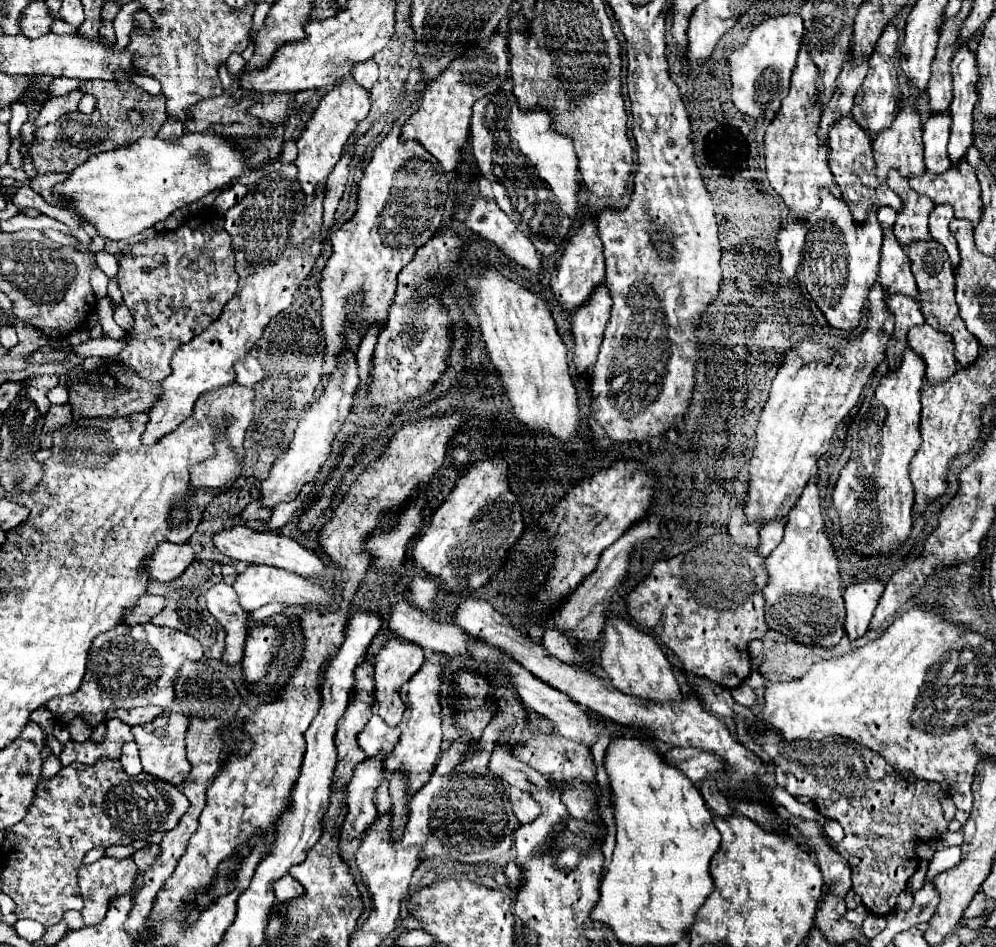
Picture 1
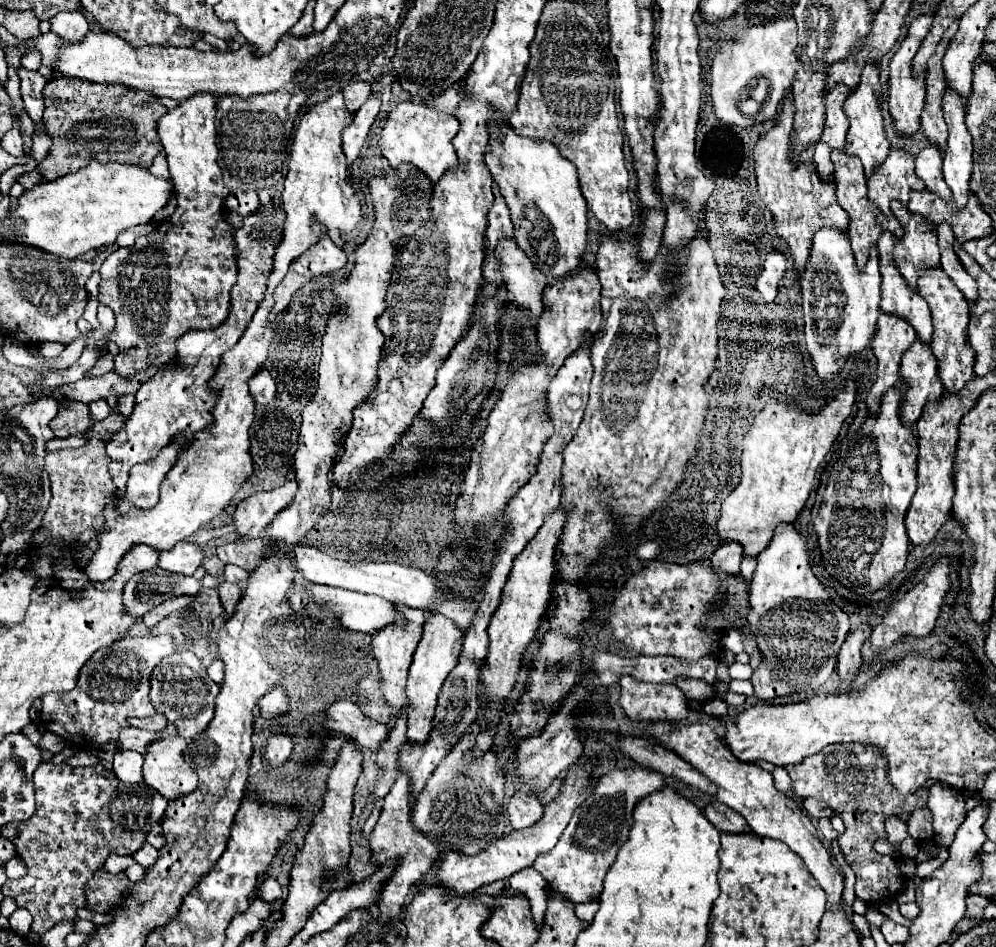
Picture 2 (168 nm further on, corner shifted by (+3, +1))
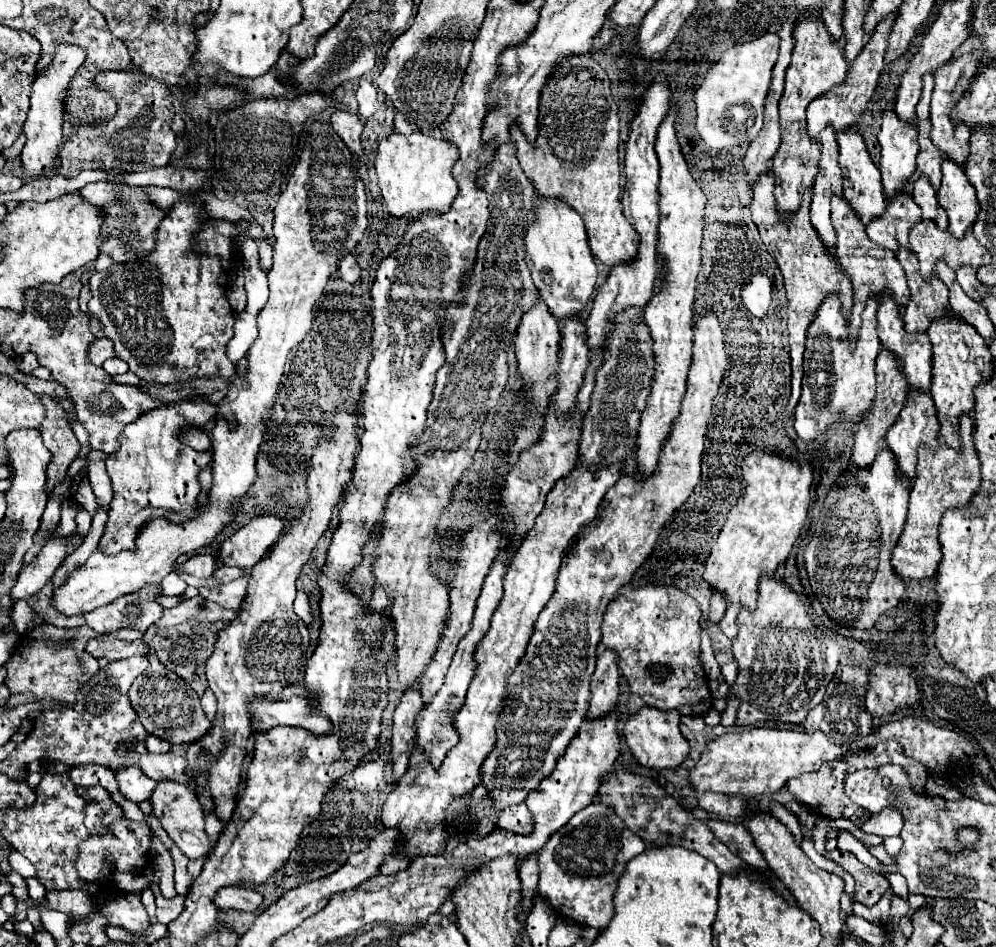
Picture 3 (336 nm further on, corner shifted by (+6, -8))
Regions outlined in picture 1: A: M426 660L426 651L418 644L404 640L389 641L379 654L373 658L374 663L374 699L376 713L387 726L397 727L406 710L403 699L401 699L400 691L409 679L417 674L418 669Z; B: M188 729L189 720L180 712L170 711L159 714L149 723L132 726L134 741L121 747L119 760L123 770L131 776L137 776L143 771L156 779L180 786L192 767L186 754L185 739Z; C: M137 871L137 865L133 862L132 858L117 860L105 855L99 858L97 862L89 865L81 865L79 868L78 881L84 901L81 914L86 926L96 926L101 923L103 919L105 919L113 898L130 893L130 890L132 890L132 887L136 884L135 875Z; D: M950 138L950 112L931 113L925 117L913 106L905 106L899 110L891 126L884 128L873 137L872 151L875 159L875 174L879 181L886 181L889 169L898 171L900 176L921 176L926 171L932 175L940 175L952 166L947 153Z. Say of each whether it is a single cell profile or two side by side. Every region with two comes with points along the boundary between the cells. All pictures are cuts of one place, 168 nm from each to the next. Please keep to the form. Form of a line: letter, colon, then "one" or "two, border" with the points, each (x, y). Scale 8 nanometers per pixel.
A: one
B: two, border (134, 741), (139, 752), (142, 770)
C: one
D: two, border (923, 117), (921, 138), (926, 170)

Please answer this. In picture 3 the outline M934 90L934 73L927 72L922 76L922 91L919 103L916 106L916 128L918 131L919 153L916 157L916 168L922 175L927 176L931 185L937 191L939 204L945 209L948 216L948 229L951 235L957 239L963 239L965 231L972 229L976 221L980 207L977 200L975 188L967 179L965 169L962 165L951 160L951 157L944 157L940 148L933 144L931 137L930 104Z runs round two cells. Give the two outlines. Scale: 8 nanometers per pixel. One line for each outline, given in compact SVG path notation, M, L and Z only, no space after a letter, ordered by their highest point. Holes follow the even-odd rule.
M927 72L922 76L922 91L916 106L916 128L918 131L919 153L916 157L916 168L927 176L936 191L942 181L942 160L944 155L940 148L933 144L931 137L930 104L934 90L934 73Z
M944 157L942 181L937 191L939 204L948 216L948 229L957 239L963 239L965 231L972 229L980 207L975 188L967 179L962 165Z

